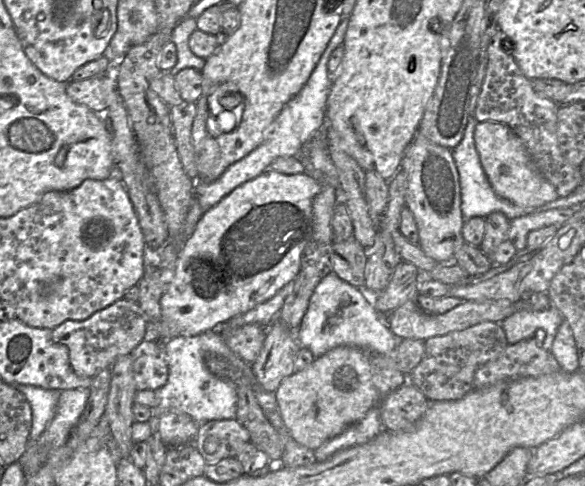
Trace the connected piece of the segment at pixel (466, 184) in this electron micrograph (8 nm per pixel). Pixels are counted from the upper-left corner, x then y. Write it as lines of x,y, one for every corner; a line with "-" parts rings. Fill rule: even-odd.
469,114
468,123
460,143
452,150
454,162
456,164
461,190
461,210
463,217
467,220
473,217
486,218
493,212
502,212
509,220
517,217
536,214
538,210
536,207
521,207
511,201
498,196
483,170
480,162
479,154
477,152
474,140
474,132
478,121
474,115

